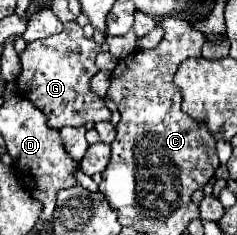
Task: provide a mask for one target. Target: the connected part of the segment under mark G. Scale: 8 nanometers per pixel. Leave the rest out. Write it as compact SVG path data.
M76 22L64 24L64 30L56 36L30 42L20 54L22 72L16 78L18 94L36 104L48 118L48 126L60 130L64 126L84 126L86 122L110 120L102 96L92 92L90 80L98 72L94 58L100 52L100 44L86 38Z

